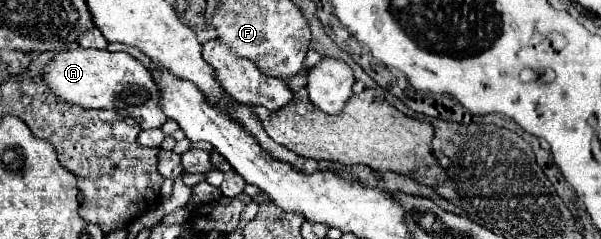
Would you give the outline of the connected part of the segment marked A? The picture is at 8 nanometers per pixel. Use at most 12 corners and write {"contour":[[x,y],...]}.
{"contour":[[129,53],[55,55],[45,83],[141,129],[167,121],[159,87]]}

